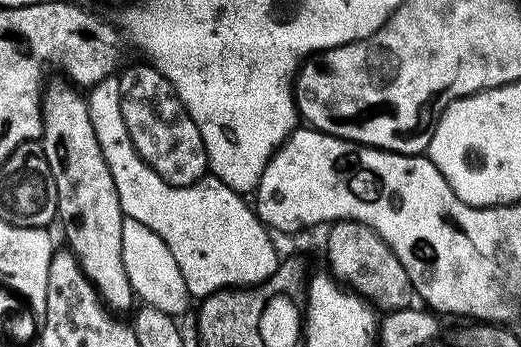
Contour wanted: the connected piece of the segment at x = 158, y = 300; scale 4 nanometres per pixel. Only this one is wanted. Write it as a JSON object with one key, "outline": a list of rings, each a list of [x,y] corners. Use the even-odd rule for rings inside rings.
{"outline":[[[123,216],[122,254],[135,298],[139,302],[142,301],[143,306],[164,311],[169,317],[175,319],[181,318],[181,313],[192,304],[192,298],[184,283],[180,263],[176,263],[172,251],[168,251],[168,243],[164,243],[164,239],[156,235],[156,231],[144,227],[144,223],[136,223],[136,219]]]}

